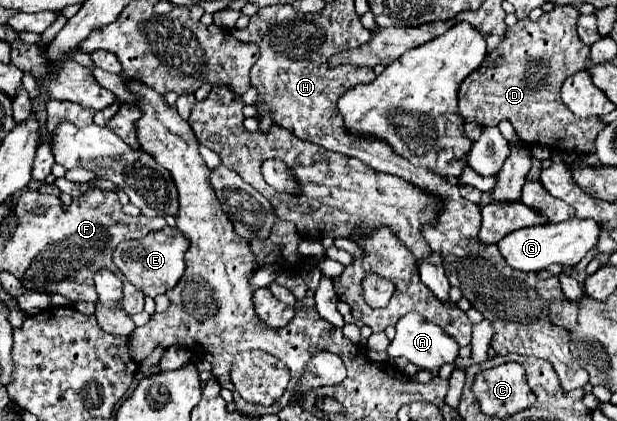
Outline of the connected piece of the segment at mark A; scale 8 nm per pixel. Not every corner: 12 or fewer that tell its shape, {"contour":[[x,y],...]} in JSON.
{"contour":[[416,312],[398,320],[386,352],[422,370],[458,358],[460,346]]}

